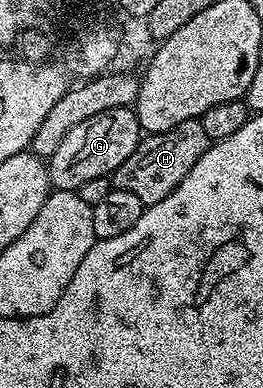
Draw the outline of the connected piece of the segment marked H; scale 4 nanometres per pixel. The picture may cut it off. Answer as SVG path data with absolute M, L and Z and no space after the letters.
M200 119L185 120L185 124L177 124L177 128L169 128L165 132L147 134L140 137L137 148L125 164L117 167L111 175L111 184L114 189L128 190L137 196L137 200L143 202L144 207L157 204L165 200L189 176L189 168L205 156L205 152L211 147L212 140L205 136L205 128Z

